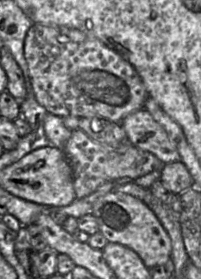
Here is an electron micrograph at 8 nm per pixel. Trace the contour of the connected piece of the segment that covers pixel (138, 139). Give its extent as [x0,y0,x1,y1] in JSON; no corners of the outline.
[122,108,180,163]

